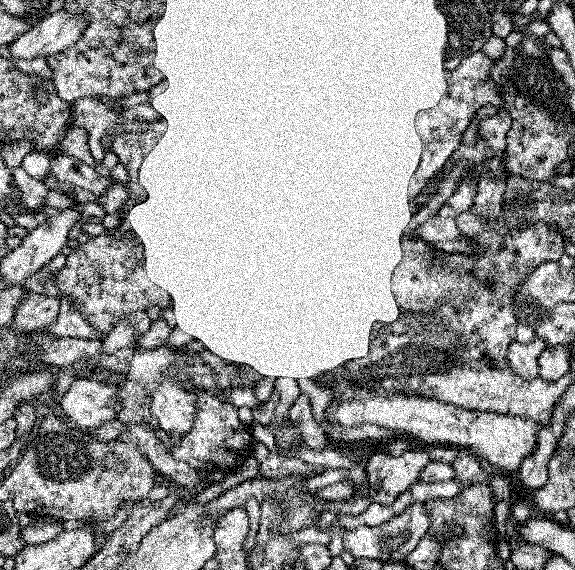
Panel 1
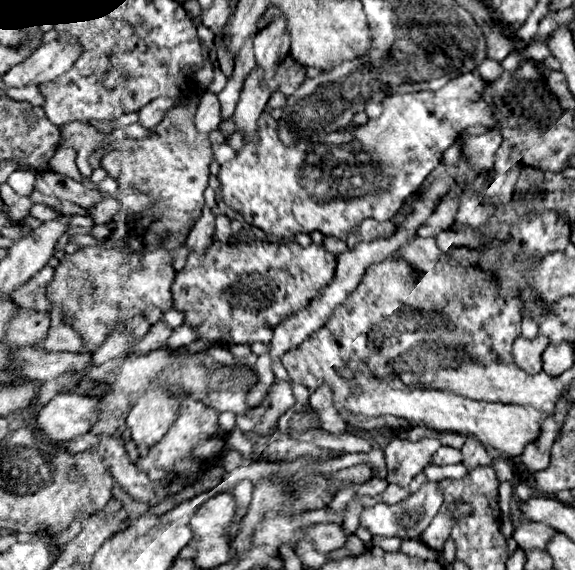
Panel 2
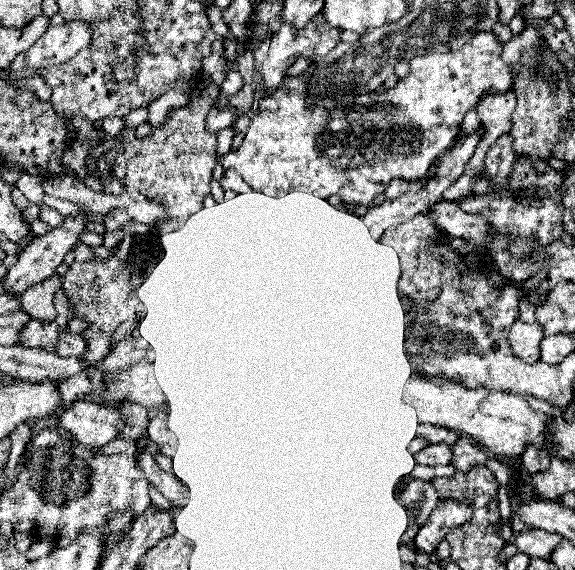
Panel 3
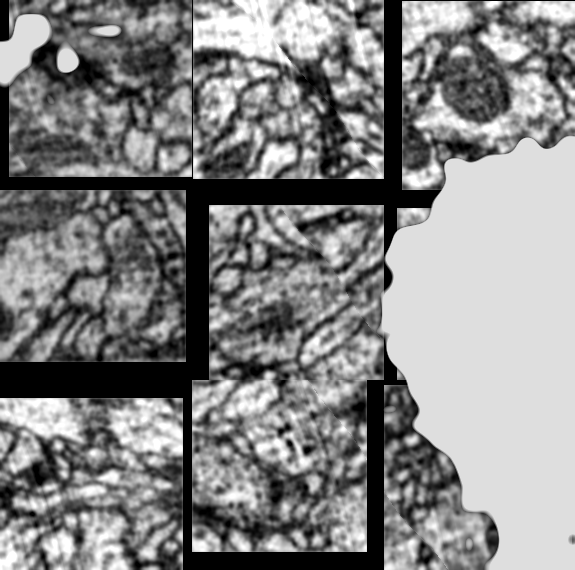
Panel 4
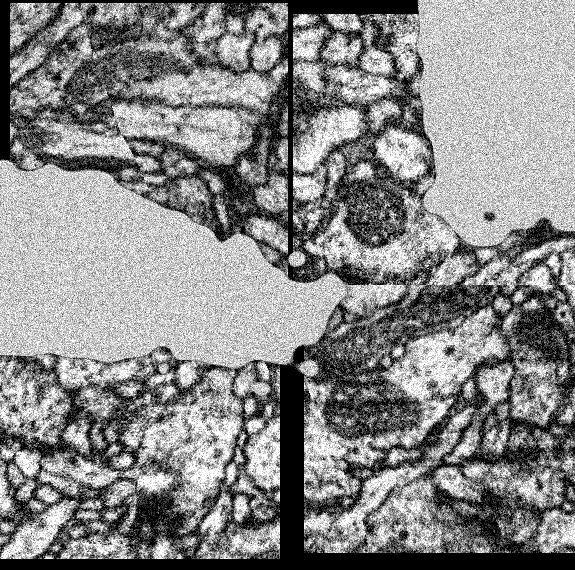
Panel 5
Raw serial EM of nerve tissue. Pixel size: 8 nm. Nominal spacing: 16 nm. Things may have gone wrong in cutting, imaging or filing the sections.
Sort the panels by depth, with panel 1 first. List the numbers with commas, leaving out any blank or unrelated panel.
1, 2, 5, 3, 4

